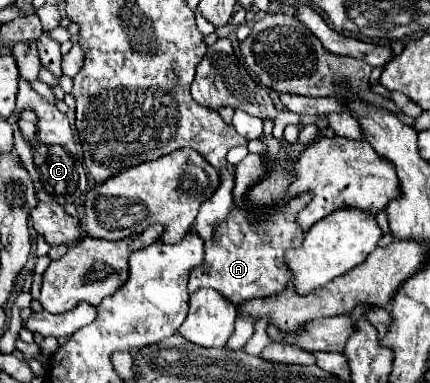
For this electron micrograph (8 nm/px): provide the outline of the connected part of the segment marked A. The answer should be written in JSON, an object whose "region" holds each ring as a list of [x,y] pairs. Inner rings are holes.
{"region":[[[300,194],[292,198],[266,222],[252,222],[244,210],[232,206],[228,220],[216,226],[212,240],[208,240],[204,246],[204,264],[191,270],[188,291],[194,293],[202,286],[214,288],[234,306],[252,298],[266,298],[282,292],[292,280],[292,270],[286,264],[286,252],[300,248],[304,242],[304,232],[296,224],[296,214],[310,202],[310,198],[312,194]]]}

